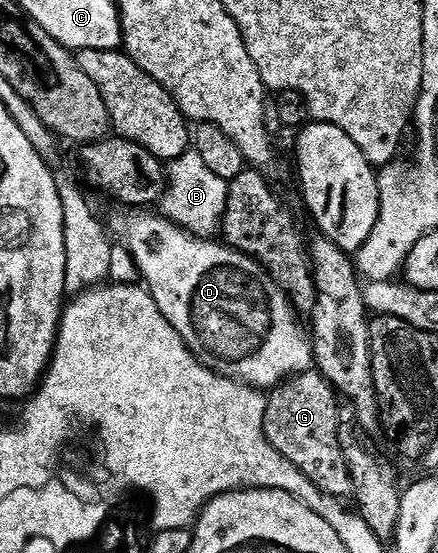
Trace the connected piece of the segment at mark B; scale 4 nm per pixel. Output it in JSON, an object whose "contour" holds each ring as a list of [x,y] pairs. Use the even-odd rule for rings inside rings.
{"contour":[[[195,150],[184,152],[179,158],[167,165],[168,187],[158,208],[164,219],[184,228],[191,236],[212,238],[221,231],[224,211],[228,205],[229,181],[218,178],[210,166]]]}

